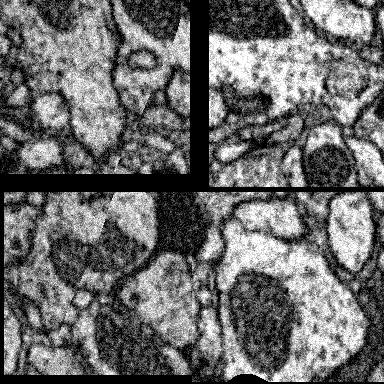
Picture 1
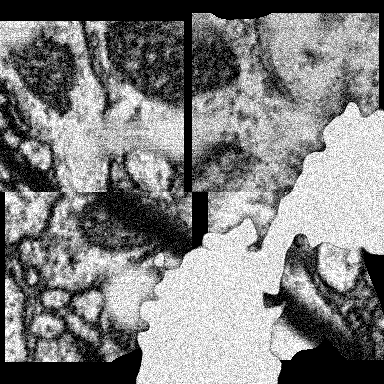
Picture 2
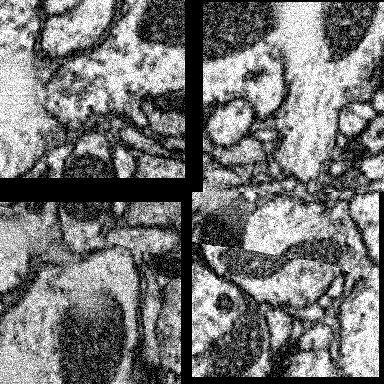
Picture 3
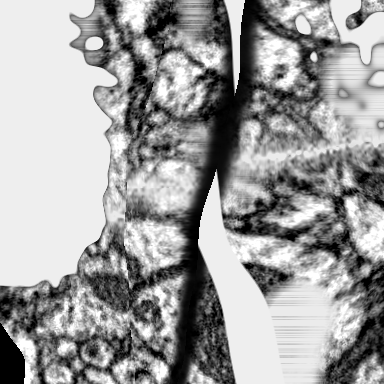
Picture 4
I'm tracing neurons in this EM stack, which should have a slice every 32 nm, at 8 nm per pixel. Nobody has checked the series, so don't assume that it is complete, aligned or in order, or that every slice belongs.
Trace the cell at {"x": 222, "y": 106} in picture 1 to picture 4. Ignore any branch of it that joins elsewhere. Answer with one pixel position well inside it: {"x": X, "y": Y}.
{"x": 183, "y": 90}

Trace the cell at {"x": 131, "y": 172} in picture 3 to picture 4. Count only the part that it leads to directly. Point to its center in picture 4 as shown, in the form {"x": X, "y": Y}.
{"x": 246, "y": 140}

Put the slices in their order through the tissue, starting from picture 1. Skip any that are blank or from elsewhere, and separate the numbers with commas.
1, 3, 2, 4

